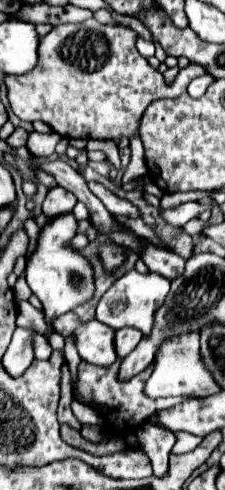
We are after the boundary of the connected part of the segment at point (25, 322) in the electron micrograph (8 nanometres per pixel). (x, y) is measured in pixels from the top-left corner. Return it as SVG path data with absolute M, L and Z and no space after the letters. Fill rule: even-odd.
M20 301L18 303L18 319L16 319L16 325L18 327L32 329L32 331L36 331L40 335L44 335L44 329L48 329L48 323L44 321L42 311L34 309L30 305L30 301Z

